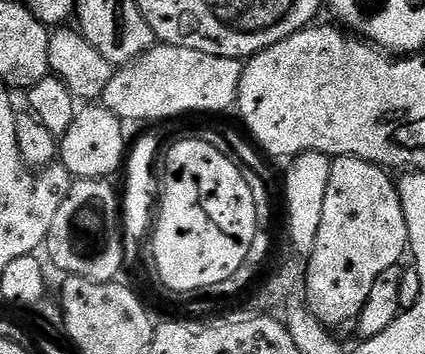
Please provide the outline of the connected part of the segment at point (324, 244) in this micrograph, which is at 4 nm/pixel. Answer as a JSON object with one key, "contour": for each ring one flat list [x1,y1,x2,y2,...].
{"contour":[[357,157,335,158,330,167,322,227,318,227,314,251,307,258,308,273,302,286,309,312,324,326,353,324,366,307,378,275,397,268,409,252,400,191,397,182,384,173,381,166]]}

